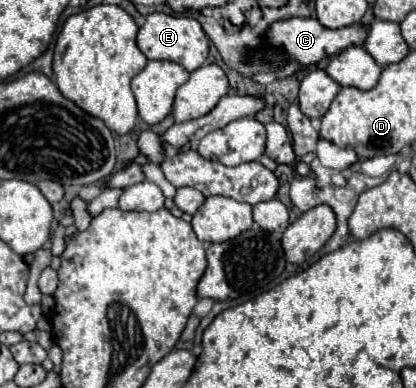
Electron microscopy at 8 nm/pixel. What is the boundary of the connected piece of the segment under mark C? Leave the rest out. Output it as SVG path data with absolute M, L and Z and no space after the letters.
M315 18L281 20L281 22L271 24L269 32L267 32L267 44L271 48L285 48L289 60L299 62L299 70L307 68L307 66L311 66L311 64L315 64L323 58L335 56L335 54L339 54L341 50L345 50L353 44L363 44L365 38L367 38L367 26L363 26L363 24L351 24L351 26L345 26L345 28L331 30L331 28L321 26L319 20L315 20Z

